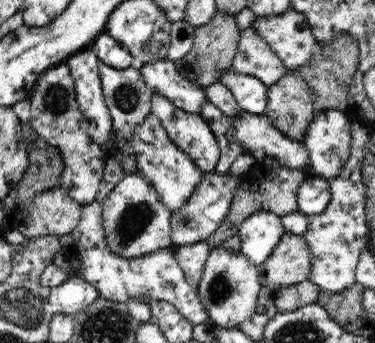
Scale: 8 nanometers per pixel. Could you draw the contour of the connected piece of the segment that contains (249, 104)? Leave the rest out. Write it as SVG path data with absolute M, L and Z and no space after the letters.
M233 67L226 68L218 74L218 83L234 95L241 111L264 115L268 102L268 87L255 76L236 72Z

